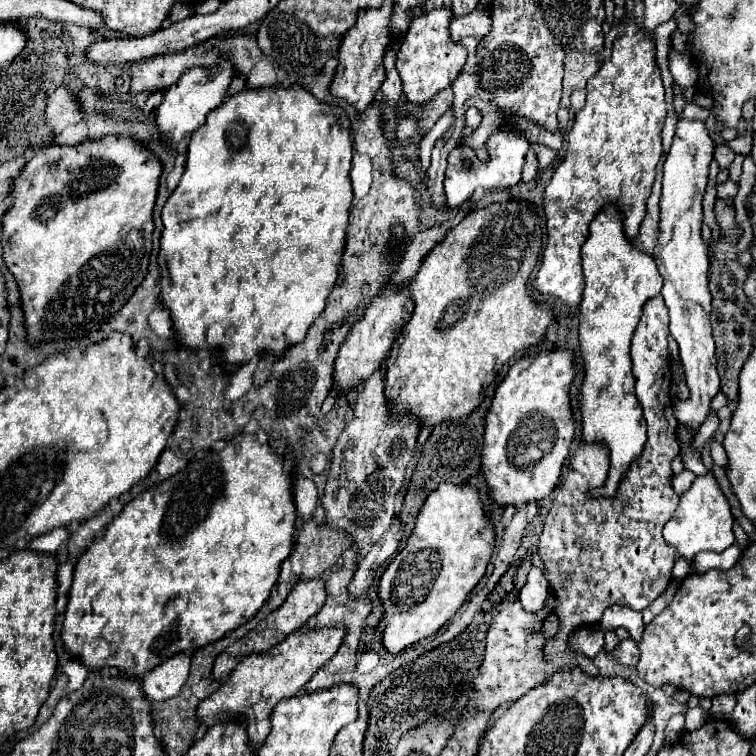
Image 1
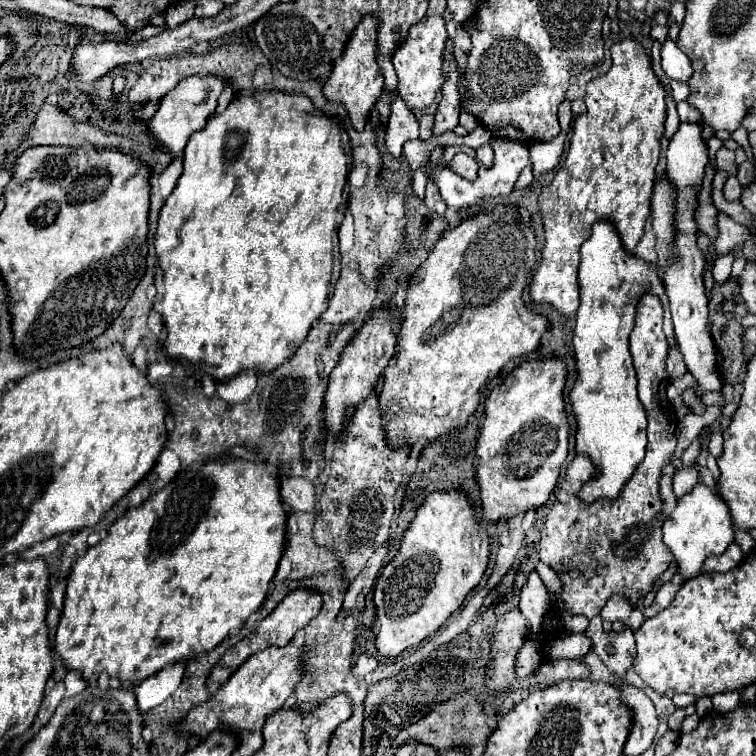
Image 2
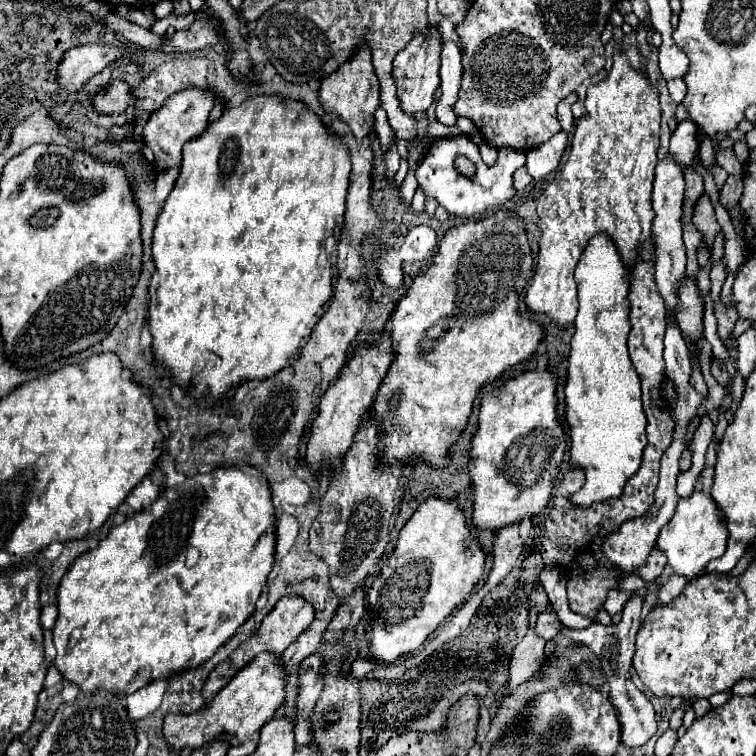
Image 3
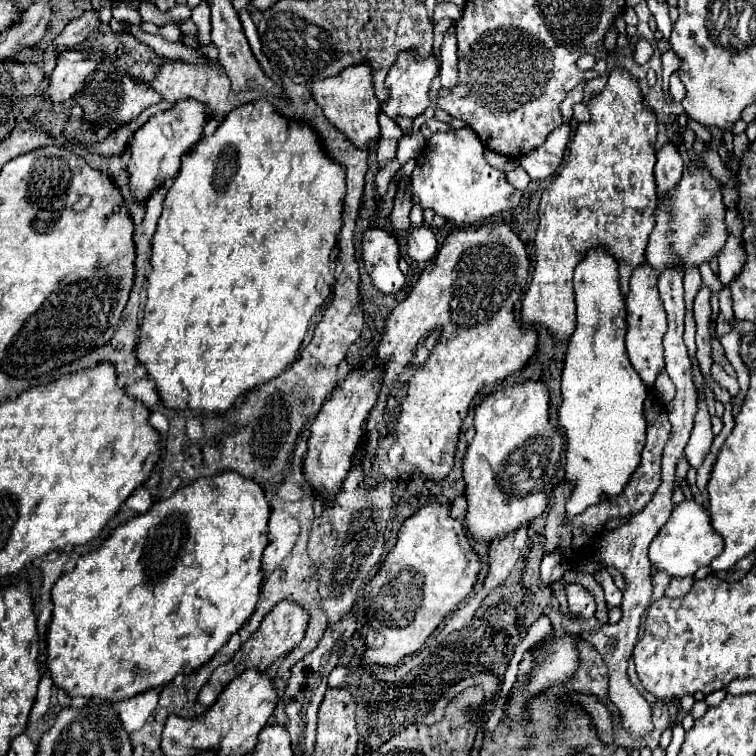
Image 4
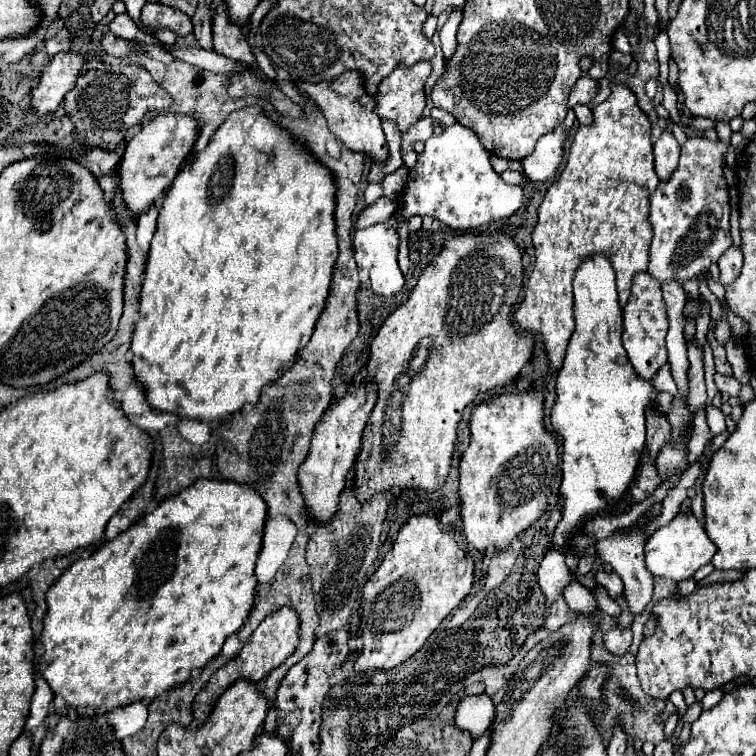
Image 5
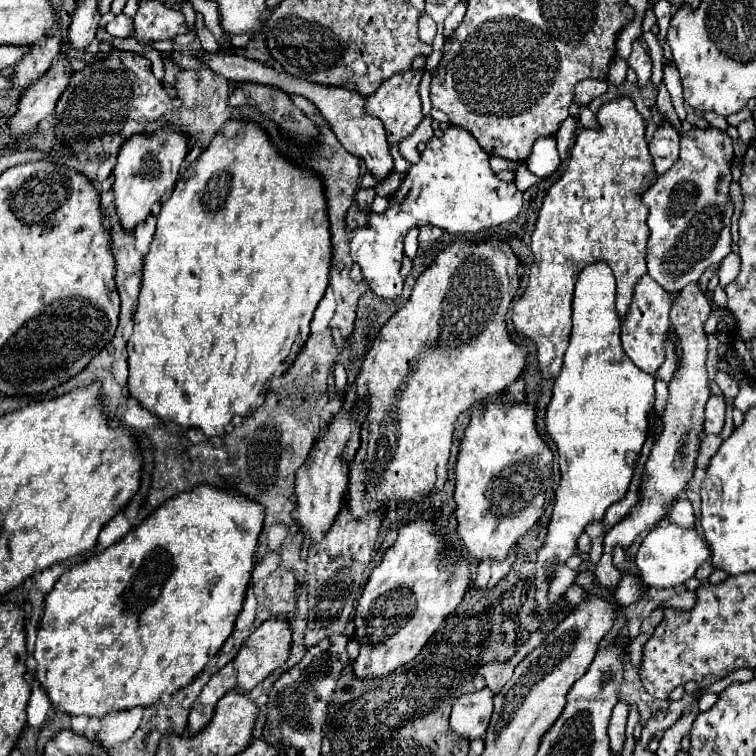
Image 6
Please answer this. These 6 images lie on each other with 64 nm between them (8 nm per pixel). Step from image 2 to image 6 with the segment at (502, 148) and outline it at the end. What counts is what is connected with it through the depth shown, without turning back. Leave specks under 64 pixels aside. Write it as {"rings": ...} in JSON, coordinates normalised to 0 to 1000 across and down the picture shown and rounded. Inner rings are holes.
{"rings":[[[595,167],[582,180],[563,188],[563,198],[553,217],[540,222],[534,243],[513,265],[508,283],[492,283],[487,299],[471,302],[463,317],[466,344],[479,354],[479,362],[492,386],[508,396],[532,388],[534,370],[529,365],[532,325],[545,299],[574,296],[598,310],[627,310],[664,294],[675,294],[690,278],[690,254],[677,241],[664,241],[646,217],[646,204],[630,183],[608,169]]]}

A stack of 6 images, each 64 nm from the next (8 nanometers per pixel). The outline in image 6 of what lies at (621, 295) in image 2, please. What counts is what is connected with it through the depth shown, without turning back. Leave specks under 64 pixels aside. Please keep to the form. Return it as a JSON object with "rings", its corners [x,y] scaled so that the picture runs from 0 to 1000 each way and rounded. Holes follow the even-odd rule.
{"rings":[[[786,347],[770,354],[759,381],[757,407],[759,407],[757,415],[759,434],[754,444],[754,458],[746,471],[743,492],[733,505],[733,524],[722,545],[722,574],[728,577],[728,585],[738,595],[743,638],[735,648],[735,669],[725,696],[725,714],[714,725],[709,743],[712,751],[709,796],[712,796],[712,815],[717,823],[730,815],[725,804],[733,804],[733,799],[728,799],[722,791],[725,788],[722,743],[728,738],[738,738],[741,746],[746,746],[754,735],[765,733],[762,714],[772,704],[772,696],[786,688],[796,688],[804,669],[825,659],[831,640],[836,635],[841,606],[847,603],[847,595],[854,582],[857,545],[865,537],[865,500],[854,492],[847,492],[847,487],[839,484],[839,479],[828,471],[820,455],[820,421],[815,415],[815,373],[802,347]]]}

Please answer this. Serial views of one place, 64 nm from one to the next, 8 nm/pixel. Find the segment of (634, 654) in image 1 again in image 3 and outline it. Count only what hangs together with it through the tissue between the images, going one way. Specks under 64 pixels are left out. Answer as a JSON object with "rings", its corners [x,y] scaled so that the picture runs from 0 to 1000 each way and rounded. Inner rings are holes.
{"rings":[[[836,788],[833,796],[825,802],[823,810],[823,823],[820,825],[807,825],[807,828],[796,828],[794,823],[783,823],[778,831],[772,833],[751,833],[754,847],[770,849],[775,852],[791,870],[796,878],[796,886],[804,892],[804,907],[807,907],[807,926],[812,929],[812,934],[820,939],[820,958],[823,958],[823,984],[831,989],[844,989],[852,987],[868,968],[868,942],[865,934],[860,929],[860,923],[836,905],[833,899],[833,884],[836,884],[836,868],[839,868],[839,847],[841,847],[841,836],[847,831],[847,810],[849,810],[849,791],[847,788]]]}

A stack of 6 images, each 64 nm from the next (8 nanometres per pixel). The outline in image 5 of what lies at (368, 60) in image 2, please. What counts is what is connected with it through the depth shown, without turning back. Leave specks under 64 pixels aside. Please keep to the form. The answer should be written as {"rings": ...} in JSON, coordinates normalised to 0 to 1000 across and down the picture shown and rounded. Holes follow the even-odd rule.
{"rings":[[[455,95],[431,108],[399,108],[392,114],[399,124],[407,124],[434,159],[434,169],[466,198],[489,201],[495,212],[511,212],[511,180],[503,167],[503,153],[495,148],[497,132],[481,116],[481,101],[476,95]]]}

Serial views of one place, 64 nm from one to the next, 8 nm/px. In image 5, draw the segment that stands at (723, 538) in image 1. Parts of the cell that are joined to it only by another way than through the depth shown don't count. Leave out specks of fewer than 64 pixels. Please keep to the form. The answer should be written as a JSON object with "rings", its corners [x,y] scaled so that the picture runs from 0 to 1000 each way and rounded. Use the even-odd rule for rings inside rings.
{"rings":[[[897,677],[889,690],[870,698],[854,717],[854,751],[862,757],[862,762],[886,765],[892,770],[915,765],[918,757],[937,746],[942,735],[947,733],[947,720],[937,714],[931,693],[918,683],[918,677]]]}

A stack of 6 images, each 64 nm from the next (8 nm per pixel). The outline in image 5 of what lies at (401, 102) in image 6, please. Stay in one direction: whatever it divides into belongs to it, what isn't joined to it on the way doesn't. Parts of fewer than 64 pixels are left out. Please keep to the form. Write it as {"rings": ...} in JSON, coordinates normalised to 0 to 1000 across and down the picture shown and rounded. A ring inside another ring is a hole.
{"rings":[[[550,82],[548,87],[524,87],[521,95],[508,103],[500,114],[497,124],[497,151],[503,156],[519,159],[529,167],[532,175],[540,175],[545,164],[550,164],[558,153],[558,146],[563,143],[563,127],[561,127],[561,111],[571,95],[569,82]]]}

